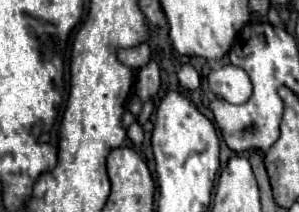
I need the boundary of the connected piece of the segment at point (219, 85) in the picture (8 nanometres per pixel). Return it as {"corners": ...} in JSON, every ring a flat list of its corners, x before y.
{"corners":[[227,64,209,74,209,88,231,104,245,104,251,96,251,80,239,66]]}

